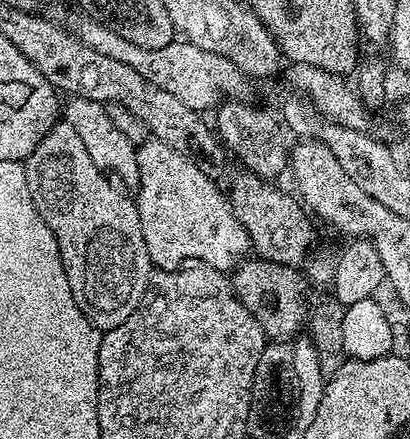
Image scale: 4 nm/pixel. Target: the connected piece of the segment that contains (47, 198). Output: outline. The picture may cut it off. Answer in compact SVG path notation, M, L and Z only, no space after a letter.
M67 123L56 124L44 136L42 143L34 147L23 166L34 207L56 237L66 279L78 307L101 331L122 324L140 306L144 292L148 290L148 279L154 272L152 260L146 251L146 239L142 239L142 223L138 219L135 200L117 188L96 166L94 159L90 159L90 151L86 151L86 143L82 143L74 127Z

